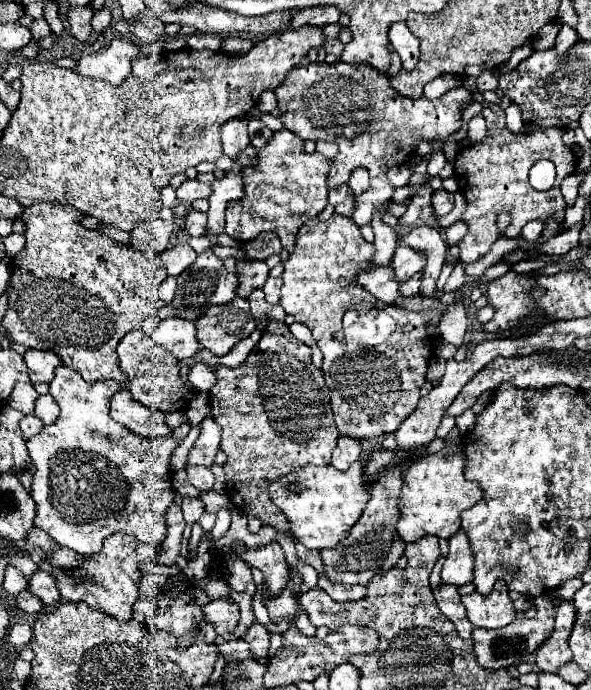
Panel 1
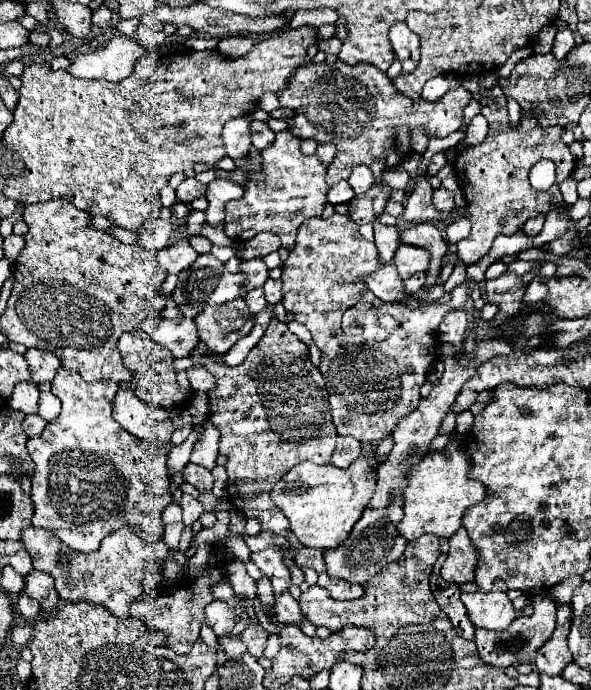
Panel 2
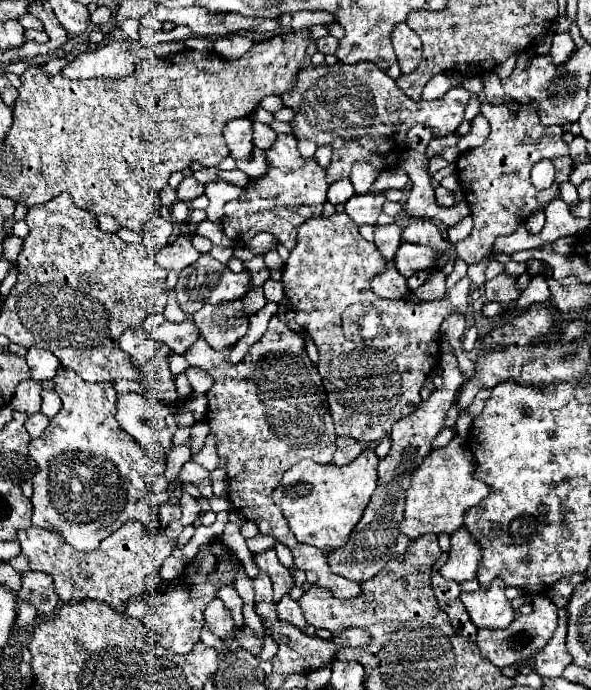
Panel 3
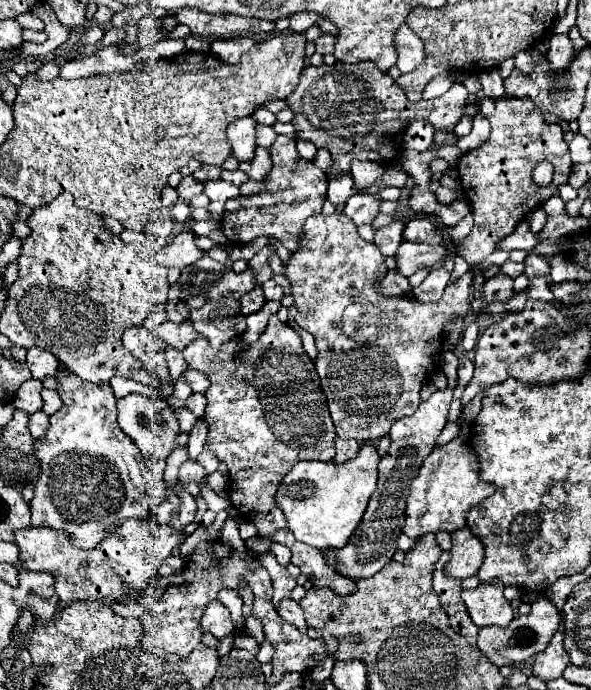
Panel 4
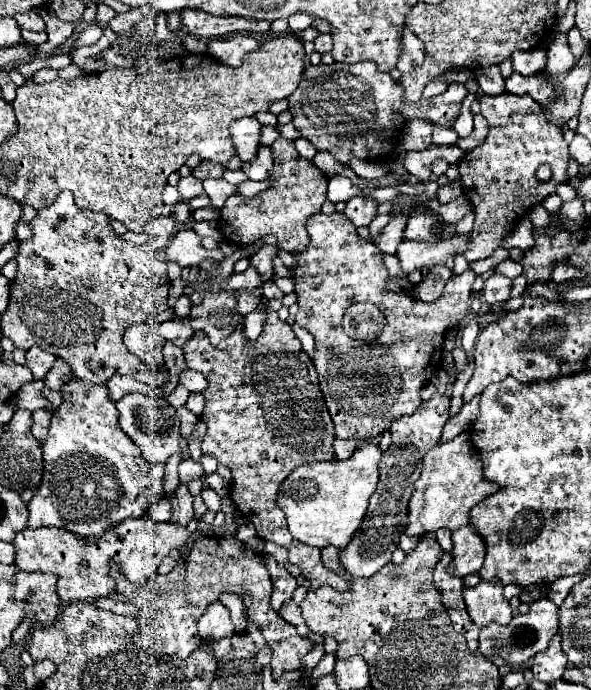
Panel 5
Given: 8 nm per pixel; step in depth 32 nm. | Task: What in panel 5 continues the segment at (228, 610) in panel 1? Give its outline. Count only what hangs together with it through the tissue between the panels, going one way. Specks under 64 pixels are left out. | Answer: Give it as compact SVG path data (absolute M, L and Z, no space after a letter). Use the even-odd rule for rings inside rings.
M220 602L210 604L198 620L198 634L200 634L200 640L204 644L220 640L220 638L234 636L234 626L230 622L228 608Z

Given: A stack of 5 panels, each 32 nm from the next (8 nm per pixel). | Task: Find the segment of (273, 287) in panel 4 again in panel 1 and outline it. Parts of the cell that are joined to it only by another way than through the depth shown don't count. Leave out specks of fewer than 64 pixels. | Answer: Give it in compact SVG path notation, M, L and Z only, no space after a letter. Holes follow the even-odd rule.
M268 278L262 288L266 294L266 302L276 304L280 300L280 288L282 288L282 278Z

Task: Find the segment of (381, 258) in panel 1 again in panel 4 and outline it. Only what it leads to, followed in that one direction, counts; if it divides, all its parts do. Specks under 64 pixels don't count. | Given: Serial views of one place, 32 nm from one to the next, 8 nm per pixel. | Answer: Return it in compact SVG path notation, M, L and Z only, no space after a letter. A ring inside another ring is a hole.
M396 218L392 224L388 224L376 232L374 244L382 250L384 256L394 256L398 244L402 242L402 232L404 232L404 220Z

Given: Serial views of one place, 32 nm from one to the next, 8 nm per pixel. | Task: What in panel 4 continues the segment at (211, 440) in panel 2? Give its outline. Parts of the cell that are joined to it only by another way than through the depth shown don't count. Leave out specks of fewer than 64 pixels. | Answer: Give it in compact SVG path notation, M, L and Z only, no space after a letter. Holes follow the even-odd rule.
M202 452L197 458L197 462L200 462L208 474L216 472L218 470L218 460L216 456L212 456L212 452Z

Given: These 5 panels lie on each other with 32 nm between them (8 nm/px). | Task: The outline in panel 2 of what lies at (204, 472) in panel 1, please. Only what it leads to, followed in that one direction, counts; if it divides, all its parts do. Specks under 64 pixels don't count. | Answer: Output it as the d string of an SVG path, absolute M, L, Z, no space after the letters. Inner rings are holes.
M188 462L188 464L184 466L184 470L182 470L182 476L184 476L184 480L186 480L188 484L196 486L198 490L212 490L214 478L212 478L210 470L200 468L198 464L190 464L190 462Z

